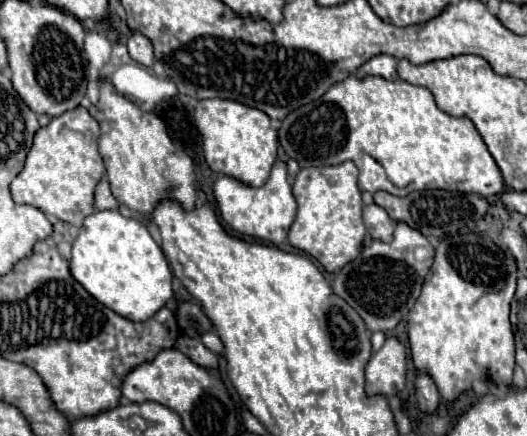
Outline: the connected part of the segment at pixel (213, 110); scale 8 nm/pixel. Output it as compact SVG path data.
M201 99L195 107L195 125L203 137L207 165L221 175L241 179L251 187L261 187L277 159L277 131L259 109L225 99Z

